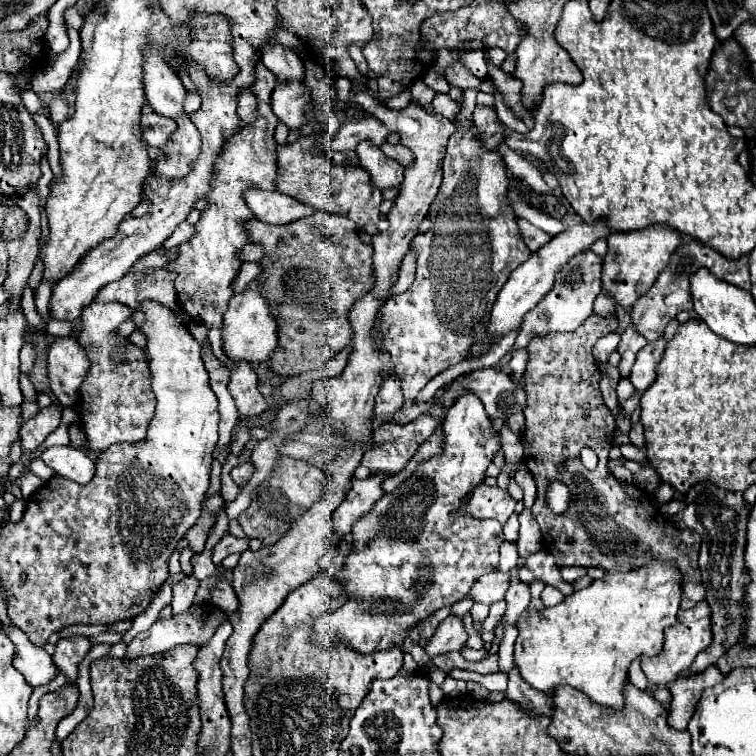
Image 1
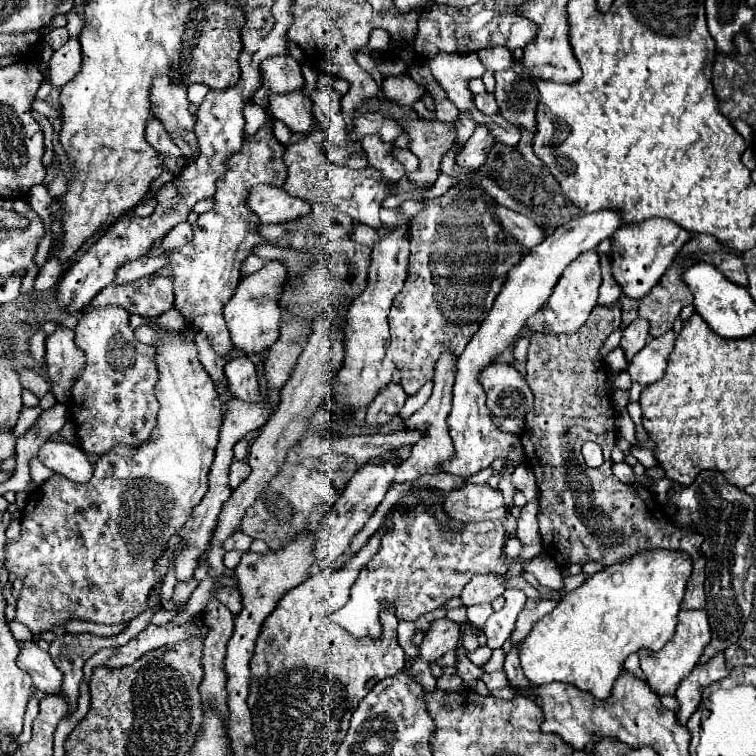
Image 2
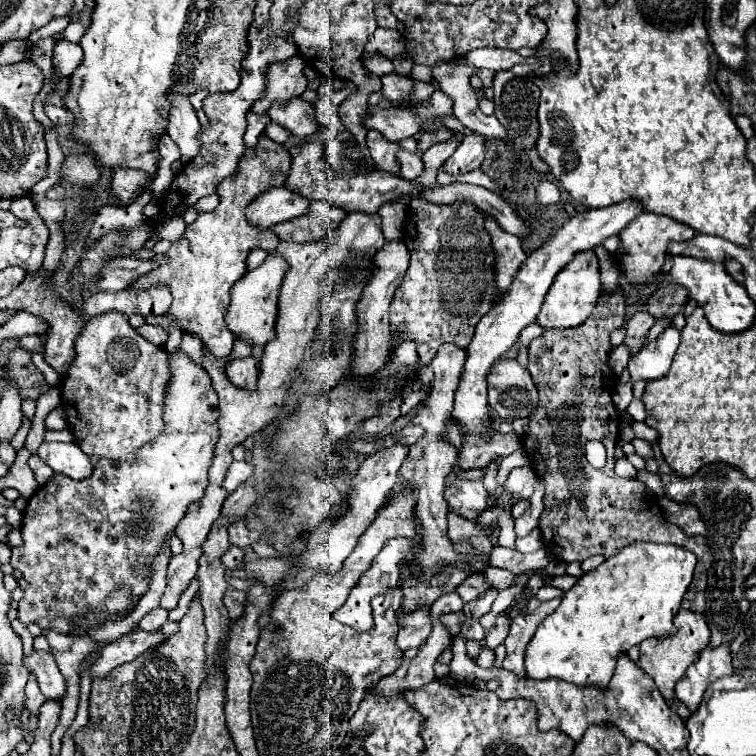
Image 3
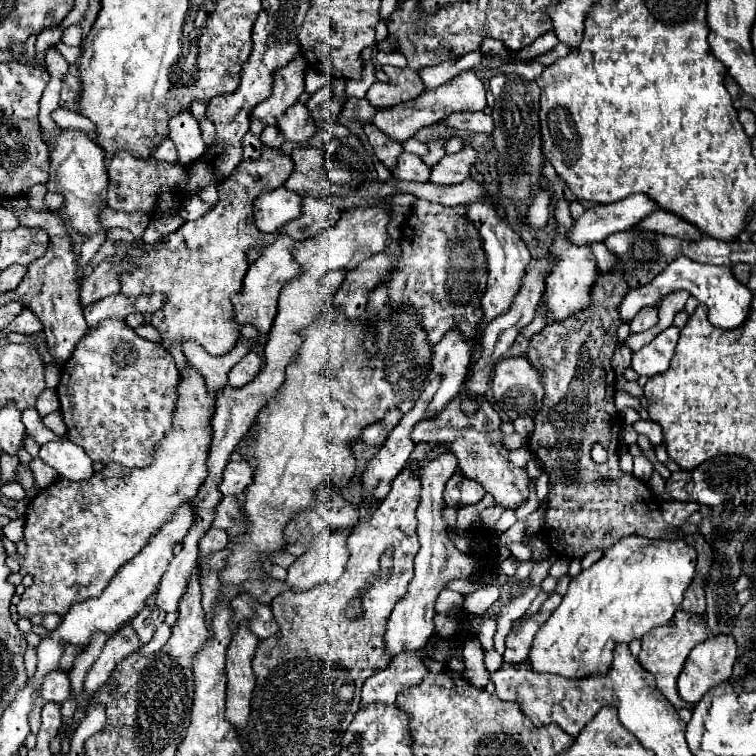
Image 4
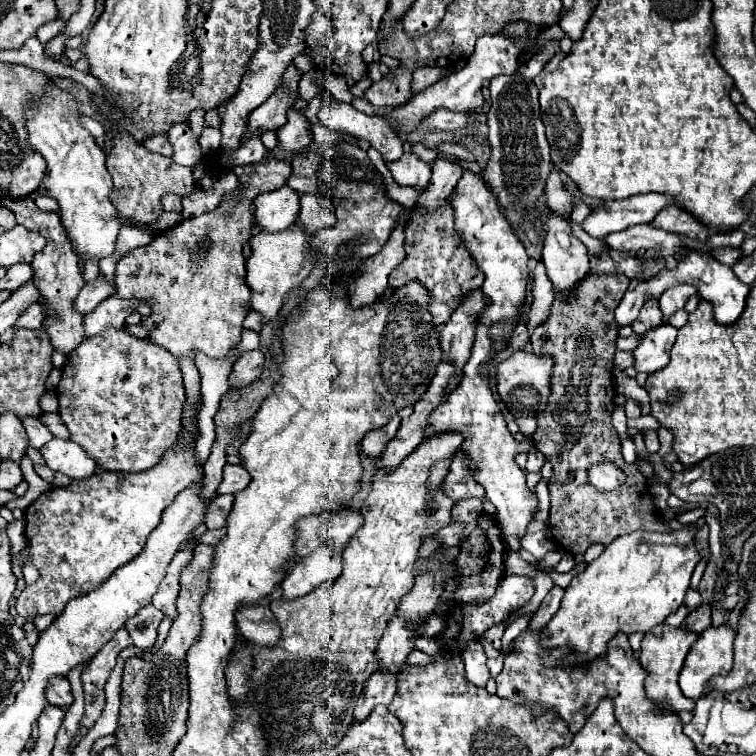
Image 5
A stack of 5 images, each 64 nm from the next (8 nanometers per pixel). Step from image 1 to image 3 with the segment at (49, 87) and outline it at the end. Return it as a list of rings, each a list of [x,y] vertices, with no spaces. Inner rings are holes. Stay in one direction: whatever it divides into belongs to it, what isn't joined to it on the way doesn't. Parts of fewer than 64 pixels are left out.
[[[68,40],[56,42],[54,56],[52,56],[52,66],[56,66],[54,70],[58,70],[60,80],[72,76],[72,72],[80,66],[80,62],[82,62],[82,48],[78,44],[68,42]]]

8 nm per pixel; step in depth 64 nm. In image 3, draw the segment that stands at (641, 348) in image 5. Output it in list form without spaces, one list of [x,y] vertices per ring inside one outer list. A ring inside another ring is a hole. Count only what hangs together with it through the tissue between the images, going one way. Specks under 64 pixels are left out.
[[[674,326],[666,328],[654,342],[648,342],[640,352],[636,352],[630,358],[628,364],[630,378],[646,382],[662,378],[670,370],[678,342],[680,342],[680,332]]]

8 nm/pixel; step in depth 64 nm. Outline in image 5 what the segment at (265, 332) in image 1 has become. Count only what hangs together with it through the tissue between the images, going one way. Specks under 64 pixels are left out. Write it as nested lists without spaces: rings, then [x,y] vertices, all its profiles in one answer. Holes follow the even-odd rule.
[[[300,224],[290,226],[290,230],[282,232],[264,232],[264,238],[258,238],[258,234],[250,240],[252,256],[246,262],[246,284],[250,286],[250,302],[248,308],[262,314],[262,324],[268,324],[278,316],[278,310],[282,308],[282,298],[286,292],[298,288],[308,274],[314,268],[314,254],[310,252],[310,238],[312,234],[306,234]]]

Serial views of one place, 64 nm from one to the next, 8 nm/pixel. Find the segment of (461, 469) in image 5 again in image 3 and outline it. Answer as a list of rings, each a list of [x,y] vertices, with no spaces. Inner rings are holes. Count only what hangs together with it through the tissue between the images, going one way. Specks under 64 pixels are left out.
[[[456,480],[446,490],[448,508],[472,522],[478,520],[478,514],[490,506],[488,498],[490,492],[484,488],[482,480]]]

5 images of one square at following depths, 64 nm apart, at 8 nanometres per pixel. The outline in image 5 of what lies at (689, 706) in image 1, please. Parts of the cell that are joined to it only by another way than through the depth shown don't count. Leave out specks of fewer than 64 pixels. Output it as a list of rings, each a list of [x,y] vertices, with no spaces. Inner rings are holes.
[[[718,626],[718,628],[708,628],[700,634],[698,642],[692,646],[692,650],[686,656],[684,668],[680,672],[680,690],[686,694],[686,698],[698,700],[708,692],[708,684],[712,676],[726,676],[732,670],[732,660],[734,660],[734,630],[730,626]]]

